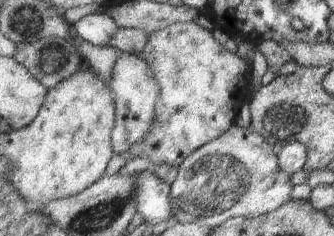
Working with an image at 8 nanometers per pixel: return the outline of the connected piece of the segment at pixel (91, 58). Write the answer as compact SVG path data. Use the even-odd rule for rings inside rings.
M70 25L70 36L73 40L75 46L78 48L78 51L82 54L85 64L93 68L97 74L101 75L101 78L108 84L108 87L112 90L110 86L110 78L113 74L113 67L117 62L117 59L125 52L119 49L114 49L113 47L100 47L95 46L93 43L87 42L84 38L81 38L75 30L75 25Z

